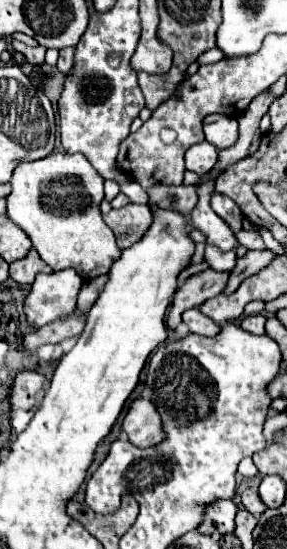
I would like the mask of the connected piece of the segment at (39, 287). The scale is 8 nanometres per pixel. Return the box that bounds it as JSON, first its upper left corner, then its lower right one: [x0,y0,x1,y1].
[23,271,83,329]

